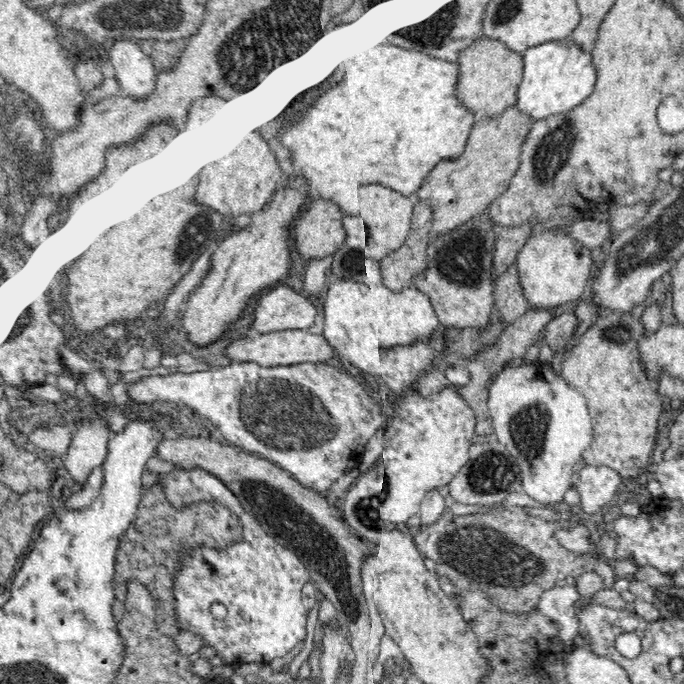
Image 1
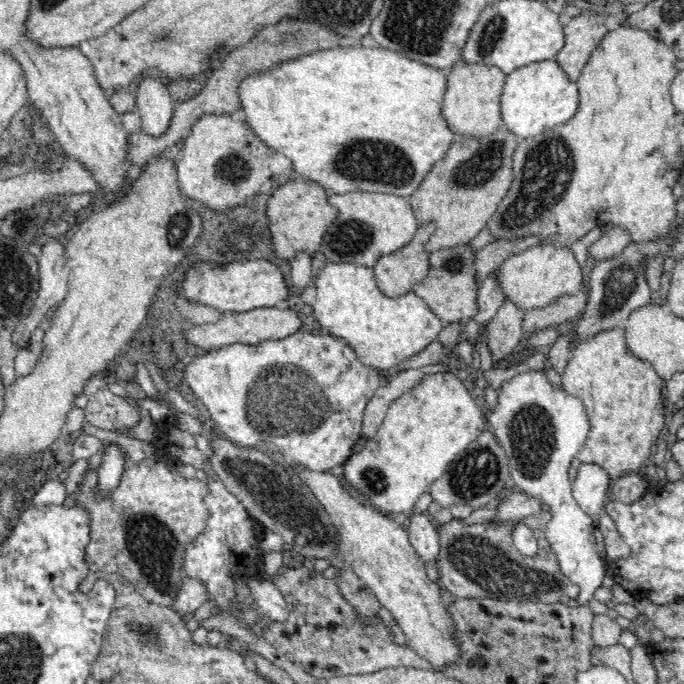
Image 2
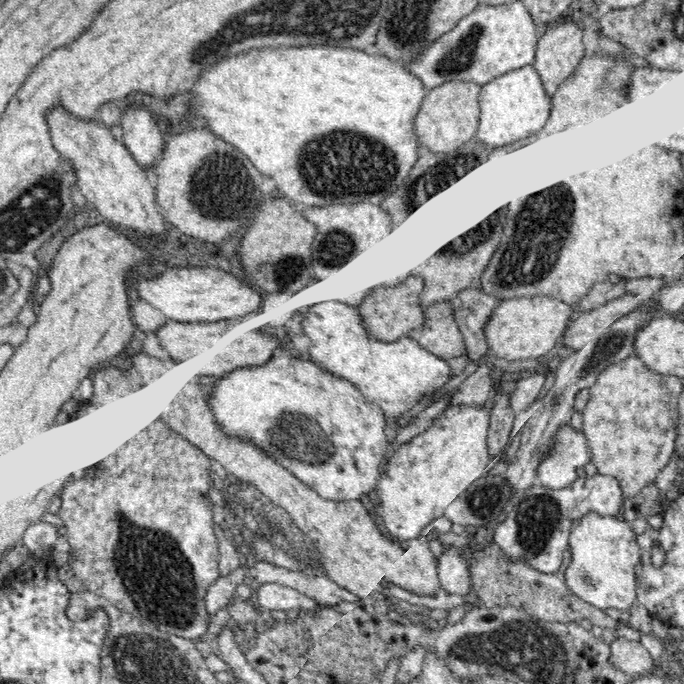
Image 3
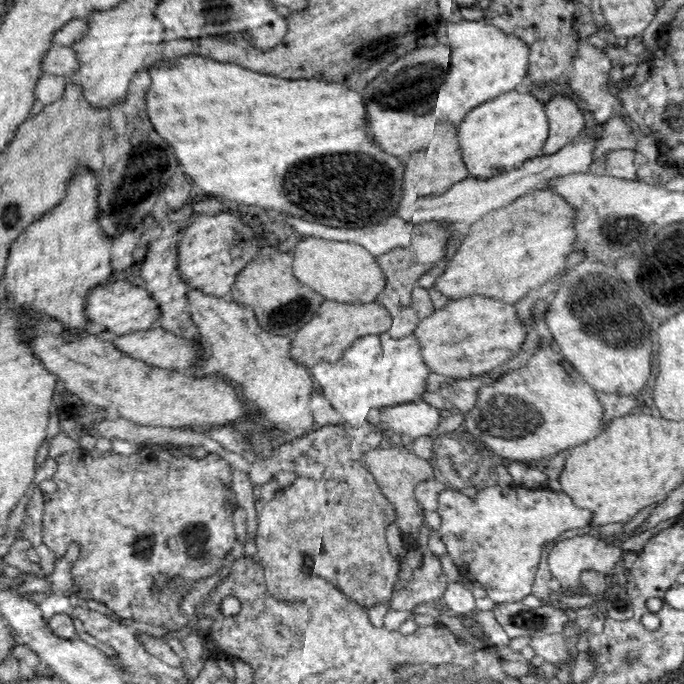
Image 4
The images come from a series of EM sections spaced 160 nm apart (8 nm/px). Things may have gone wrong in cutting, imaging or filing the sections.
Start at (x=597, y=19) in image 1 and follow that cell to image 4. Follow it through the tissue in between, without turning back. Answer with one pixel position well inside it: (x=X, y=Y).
(x=566, y=124)

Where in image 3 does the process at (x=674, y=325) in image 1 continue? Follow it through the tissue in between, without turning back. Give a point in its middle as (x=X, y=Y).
(x=671, y=347)

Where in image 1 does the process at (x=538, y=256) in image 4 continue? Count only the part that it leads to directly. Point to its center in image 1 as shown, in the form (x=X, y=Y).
(x=611, y=146)

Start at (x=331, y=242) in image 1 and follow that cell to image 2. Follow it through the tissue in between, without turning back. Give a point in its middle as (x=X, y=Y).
(x=298, y=212)

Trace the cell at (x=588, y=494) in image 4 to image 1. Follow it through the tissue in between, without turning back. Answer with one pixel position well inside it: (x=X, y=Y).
(x=625, y=406)

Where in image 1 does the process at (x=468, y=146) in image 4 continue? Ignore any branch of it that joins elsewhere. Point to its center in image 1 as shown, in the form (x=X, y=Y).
(x=558, y=75)

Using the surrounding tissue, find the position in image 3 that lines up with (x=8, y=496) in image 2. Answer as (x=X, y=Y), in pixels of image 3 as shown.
(x=6, y=523)

